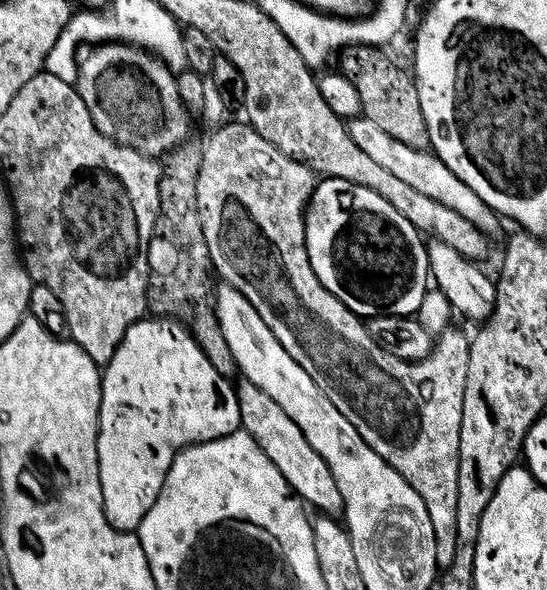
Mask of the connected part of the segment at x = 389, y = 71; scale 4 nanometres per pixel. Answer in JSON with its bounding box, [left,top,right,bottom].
[343,47,428,150]

